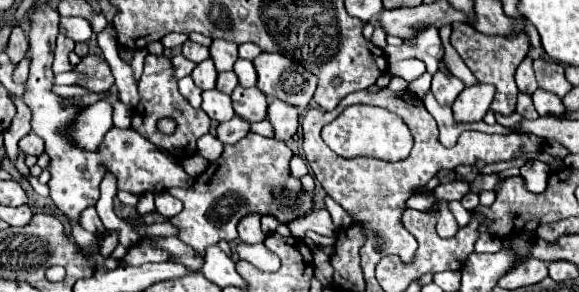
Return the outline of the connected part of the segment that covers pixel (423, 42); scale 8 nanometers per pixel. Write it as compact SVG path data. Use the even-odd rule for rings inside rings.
M429 26L419 30L415 36L405 38L401 46L387 46L385 58L389 64L405 58L419 58L427 66L427 72L434 75L443 58L443 42L439 30L435 26Z

